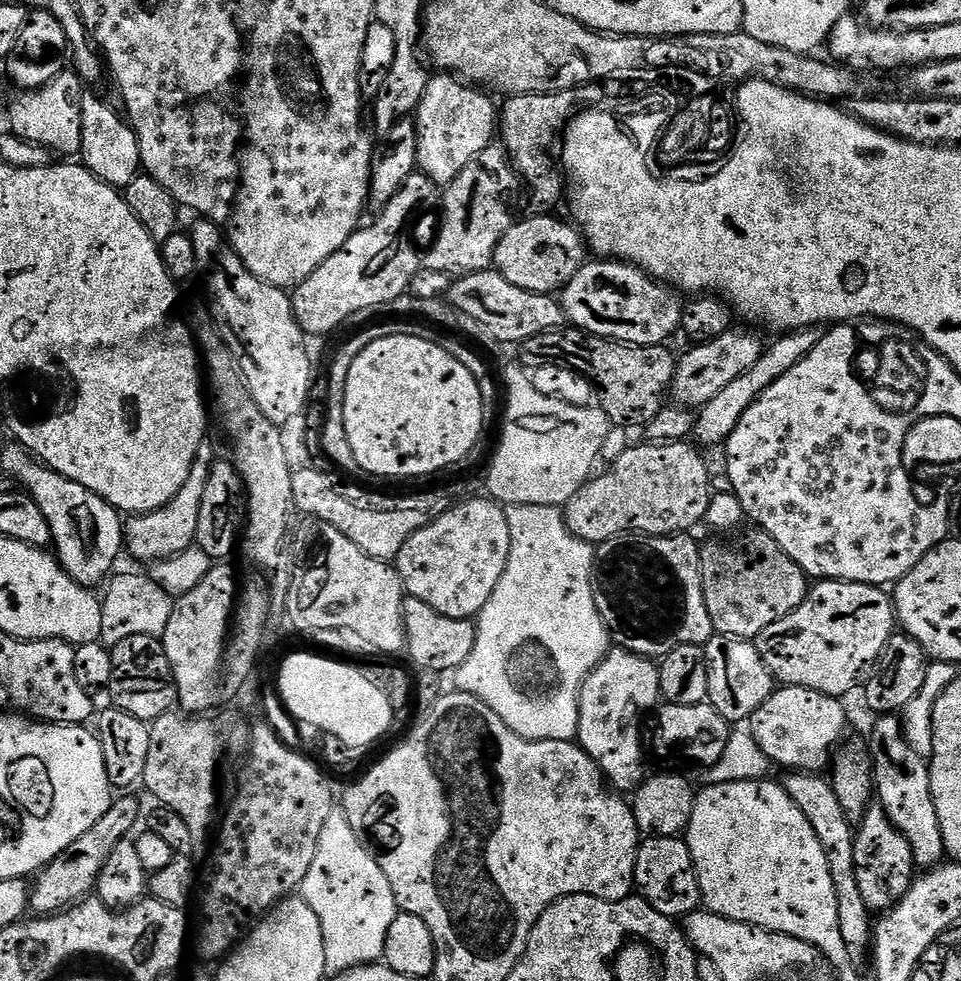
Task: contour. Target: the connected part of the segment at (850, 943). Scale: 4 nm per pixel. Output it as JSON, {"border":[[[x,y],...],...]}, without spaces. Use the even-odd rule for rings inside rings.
{"border":[[[789,771],[782,783],[786,794],[794,798],[794,806],[806,814],[806,822],[814,826],[814,834],[818,834],[818,842],[822,842],[822,850],[826,853],[826,863],[830,865],[830,878],[834,878],[834,894],[838,894],[838,926],[842,930],[842,942],[850,950],[854,958],[867,957],[870,952],[874,916],[869,912],[862,893],[858,891],[858,878],[854,874],[854,831],[853,821],[849,820],[846,810],[838,802],[838,794],[834,794],[831,779],[815,772]]]}

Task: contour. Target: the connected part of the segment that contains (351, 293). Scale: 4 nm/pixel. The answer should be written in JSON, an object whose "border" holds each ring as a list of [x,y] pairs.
{"border":[[[417,170],[410,178],[406,178],[398,194],[384,208],[379,209],[377,216],[380,217],[373,224],[365,223],[348,239],[346,246],[342,246],[342,250],[330,254],[330,258],[326,258],[326,262],[322,262],[322,266],[318,266],[318,270],[314,270],[314,274],[310,274],[310,278],[306,278],[306,282],[299,284],[291,293],[292,309],[302,331],[309,337],[324,336],[327,332],[334,331],[339,324],[346,323],[351,316],[356,316],[367,308],[383,309],[390,302],[394,302],[394,298],[405,295],[412,287],[414,274],[422,266],[422,256],[419,251],[392,252],[392,247],[403,238],[404,227],[407,226],[415,208],[420,208],[423,204],[439,205],[441,200],[441,185],[433,182],[423,172]]]}

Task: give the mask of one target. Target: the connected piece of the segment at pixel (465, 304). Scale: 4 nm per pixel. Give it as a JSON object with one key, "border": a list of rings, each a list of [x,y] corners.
{"border":[[[492,268],[455,279],[448,302],[470,317],[477,318],[478,322],[482,322],[506,346],[512,346],[514,342],[523,344],[540,333],[563,327],[566,322],[564,309],[553,295],[538,295],[521,290]]]}

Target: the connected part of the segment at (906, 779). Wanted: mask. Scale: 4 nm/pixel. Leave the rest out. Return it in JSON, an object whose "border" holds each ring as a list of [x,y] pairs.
{"border":[[[880,714],[876,725],[866,736],[868,753],[872,756],[874,796],[878,806],[890,818],[890,822],[910,844],[917,869],[935,868],[945,859],[942,826],[938,822],[938,810],[934,806],[934,794],[930,790],[929,761],[919,756],[906,742],[901,717],[896,714]]]}

